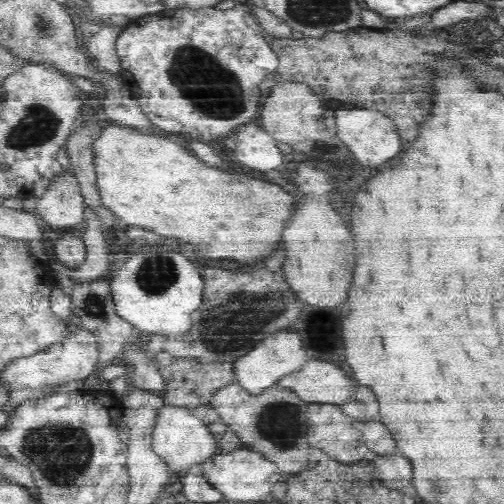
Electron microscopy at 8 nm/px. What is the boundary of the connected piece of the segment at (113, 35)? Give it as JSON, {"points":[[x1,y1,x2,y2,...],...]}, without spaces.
{"points":[[101,24,98,32,85,39,84,45,91,58,96,58,96,62,104,68,104,72,116,77,120,76,121,64,115,42,122,28,124,27]]}

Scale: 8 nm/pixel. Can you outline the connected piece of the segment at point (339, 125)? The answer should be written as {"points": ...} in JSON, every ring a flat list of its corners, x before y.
{"points":[[352,106,334,111,337,134,359,160,360,165,378,166,399,153,403,139,397,133,396,125,384,113,364,106]]}

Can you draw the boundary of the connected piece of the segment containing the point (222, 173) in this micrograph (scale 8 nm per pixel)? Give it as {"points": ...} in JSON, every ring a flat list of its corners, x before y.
{"points":[[107,124,110,128,105,125,93,144,102,204,109,206,119,216,123,228,141,227,162,234,162,237,176,236,192,248,194,257,232,260,246,266,262,264,280,248,282,232,288,230,288,222,292,222,291,218,307,201,308,194,304,194,301,188,286,191,282,186,262,178,238,178,238,174,204,164,188,148,172,142,170,138]]}

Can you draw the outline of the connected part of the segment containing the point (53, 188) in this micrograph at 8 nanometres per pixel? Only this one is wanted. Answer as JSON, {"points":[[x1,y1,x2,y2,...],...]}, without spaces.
{"points":[[60,164,60,170,56,170,54,176,50,176,50,184,46,192,38,198,35,212,53,227,66,230,79,230,83,228,83,214,85,200,81,191,81,184,78,177,73,173,70,166,64,168]]}

